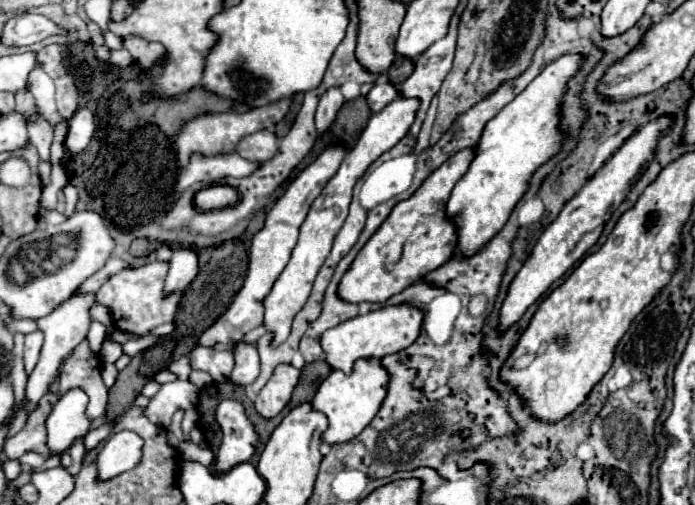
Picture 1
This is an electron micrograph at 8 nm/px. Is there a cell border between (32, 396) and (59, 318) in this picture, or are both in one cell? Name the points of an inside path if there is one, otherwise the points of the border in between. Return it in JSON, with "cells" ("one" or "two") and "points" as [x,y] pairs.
{"cells":"one","points":[[50,357]]}

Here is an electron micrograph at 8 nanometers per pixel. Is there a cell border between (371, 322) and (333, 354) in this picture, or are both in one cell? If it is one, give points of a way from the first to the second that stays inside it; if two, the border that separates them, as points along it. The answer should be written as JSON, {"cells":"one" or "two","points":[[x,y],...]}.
{"cells":"one","points":[[353,341]]}

